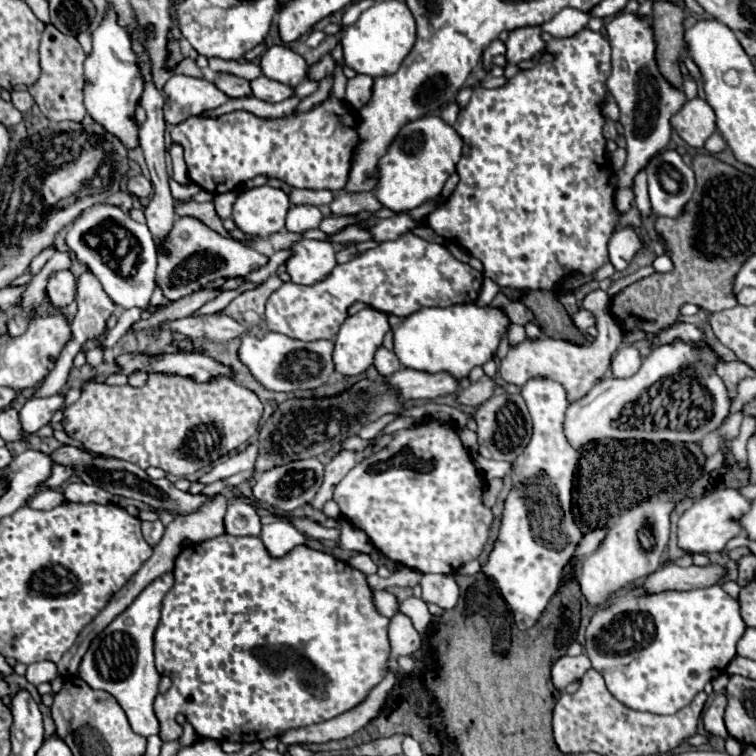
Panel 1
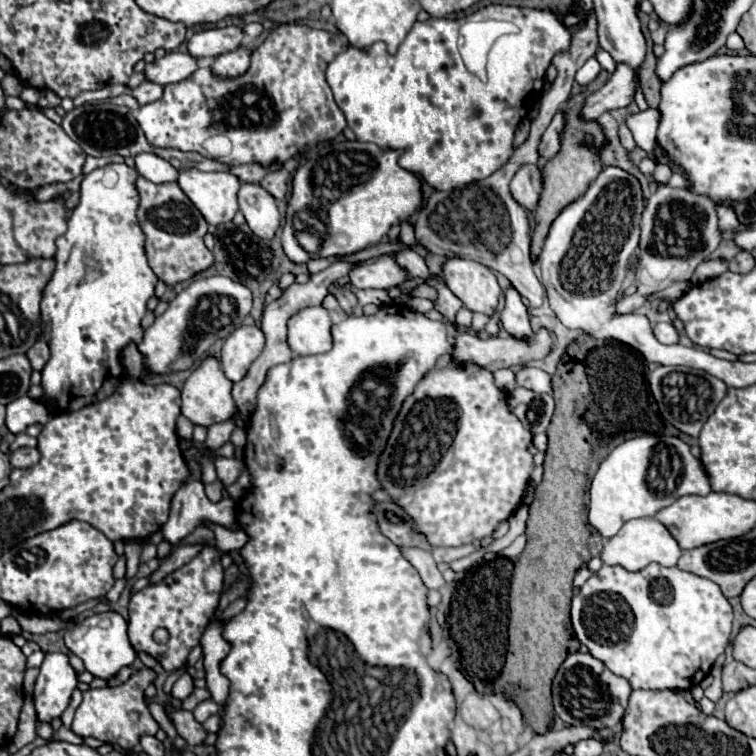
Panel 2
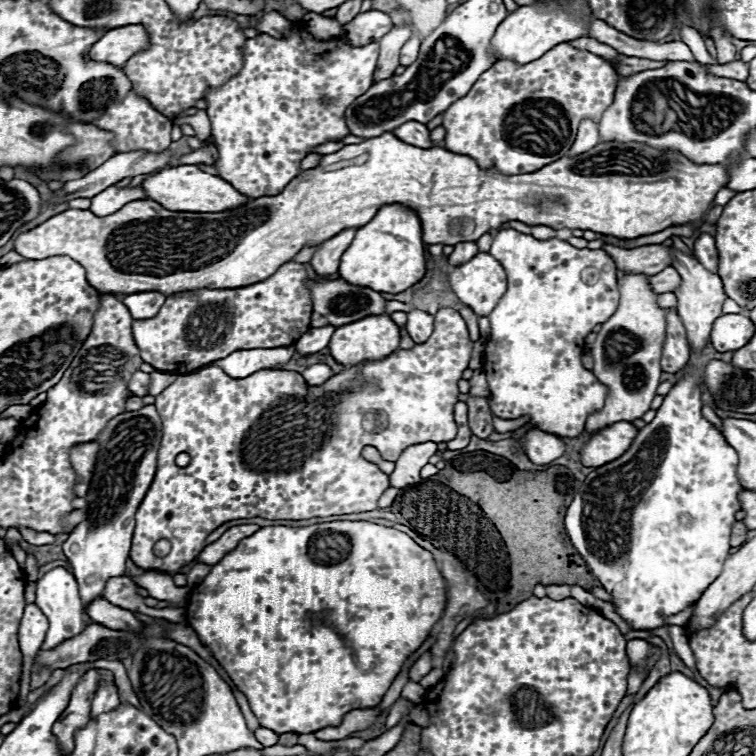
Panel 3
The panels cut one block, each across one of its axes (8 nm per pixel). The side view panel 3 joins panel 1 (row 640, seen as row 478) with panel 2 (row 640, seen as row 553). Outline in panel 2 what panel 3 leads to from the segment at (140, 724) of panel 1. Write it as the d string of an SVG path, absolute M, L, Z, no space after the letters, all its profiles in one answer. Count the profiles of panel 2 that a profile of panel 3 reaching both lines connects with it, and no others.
M112 610L94 614L82 620L80 624L74 624L72 628L68 628L64 634L64 644L70 652L74 652L84 662L86 670L92 676L102 678L102 680L112 678L124 666L134 666L134 660L138 656L128 640L126 620L118 612L112 612Z

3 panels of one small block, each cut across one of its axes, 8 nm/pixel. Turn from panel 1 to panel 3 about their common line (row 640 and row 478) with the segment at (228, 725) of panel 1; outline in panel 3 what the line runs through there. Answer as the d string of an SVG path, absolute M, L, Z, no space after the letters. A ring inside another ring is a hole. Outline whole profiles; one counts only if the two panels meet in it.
M440 308L434 314L434 332L424 344L416 344L412 350L396 350L390 356L382 360L366 360L366 364L356 364L344 368L340 374L330 376L322 386L308 386L306 380L292 370L276 370L276 368L262 368L246 378L230 378L222 368L218 366L208 366L190 374L180 374L174 384L164 388L158 398L156 398L156 410L162 420L162 442L158 450L158 472L154 476L154 482L144 496L138 512L136 512L136 530L132 538L132 550L130 558L144 570L162 570L168 574L178 574L178 570L200 554L204 540L210 532L214 532L218 526L230 520L240 520L248 518L266 518L266 520L310 520L310 518L320 518L320 516L334 516L334 514L354 514L354 512L370 512L378 508L378 498L382 492L390 486L390 480L382 470L374 464L362 458L362 450L366 446L374 446L382 460L396 462L402 450L406 450L412 444L422 444L422 442L448 442L450 438L456 436L456 422L454 422L454 406L458 402L458 382L462 380L462 372L468 368L472 354L472 340L468 336L468 328L464 318L452 310L452 308ZM212 384L212 394L208 394L204 388ZM180 452L188 452L192 456L190 466L180 468L176 466L174 458ZM154 540L168 540L172 544L172 550L166 556L156 556L154 554Z

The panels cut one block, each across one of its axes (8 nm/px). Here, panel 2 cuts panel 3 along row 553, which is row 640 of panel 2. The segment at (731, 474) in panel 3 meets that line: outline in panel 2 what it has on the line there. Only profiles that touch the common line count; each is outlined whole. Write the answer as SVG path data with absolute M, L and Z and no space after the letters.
M654 562L638 572L604 564L574 594L570 616L580 644L616 676L626 678L632 690L692 690L710 672L714 660L724 654L734 622L728 598L712 580Z

